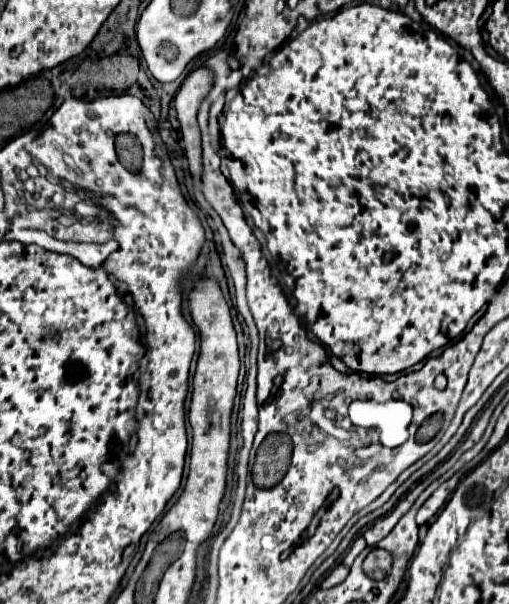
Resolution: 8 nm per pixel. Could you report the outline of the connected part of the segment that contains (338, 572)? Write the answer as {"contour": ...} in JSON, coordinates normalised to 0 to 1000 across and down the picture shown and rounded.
{"contour":[[[666,934],[666,937],[654,940],[650,950],[631,964],[631,974],[650,974],[650,970],[670,967],[670,964],[682,957],[682,950],[686,950],[686,940],[682,940],[678,934]]]}

